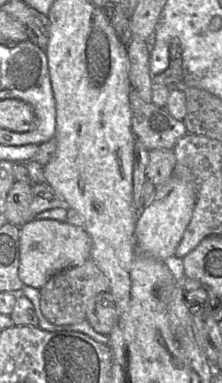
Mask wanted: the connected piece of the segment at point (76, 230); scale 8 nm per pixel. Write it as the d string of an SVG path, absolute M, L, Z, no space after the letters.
M33 219L21 226L19 277L24 285L40 290L55 274L91 258L92 241L83 227L66 221Z

